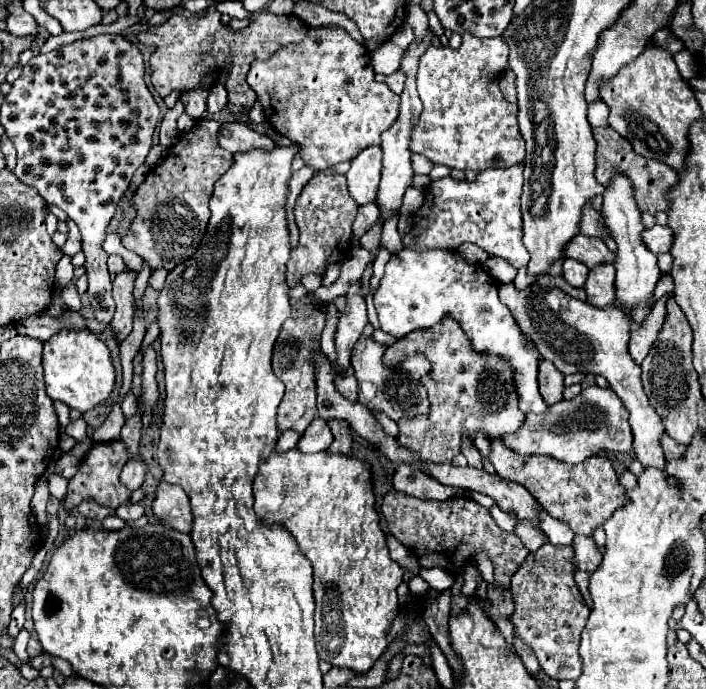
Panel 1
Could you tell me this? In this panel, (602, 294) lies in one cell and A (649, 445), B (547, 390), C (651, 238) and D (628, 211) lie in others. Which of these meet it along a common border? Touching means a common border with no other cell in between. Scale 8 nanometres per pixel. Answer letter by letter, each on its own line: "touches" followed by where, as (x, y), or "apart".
A: touches (598, 306)
B: apart
C: apart
D: touches (614, 280)

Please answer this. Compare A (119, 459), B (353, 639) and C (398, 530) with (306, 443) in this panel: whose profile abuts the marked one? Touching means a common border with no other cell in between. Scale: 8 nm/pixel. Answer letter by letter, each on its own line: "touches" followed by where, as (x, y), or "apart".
A: apart
B: touches (310, 453)
C: apart

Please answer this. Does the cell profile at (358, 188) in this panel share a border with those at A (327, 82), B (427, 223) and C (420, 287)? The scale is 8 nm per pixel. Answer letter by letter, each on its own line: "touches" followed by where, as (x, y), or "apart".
A: touches (365, 148)
B: apart
C: apart

